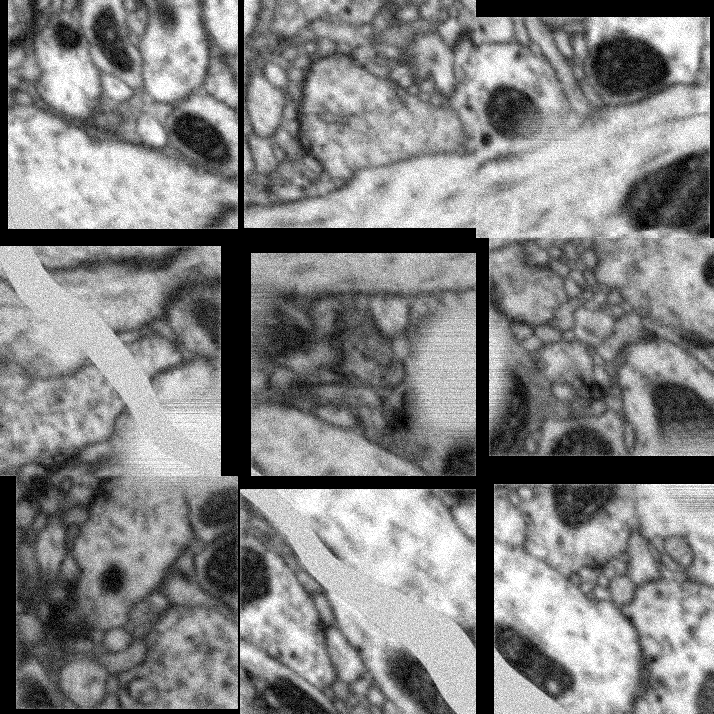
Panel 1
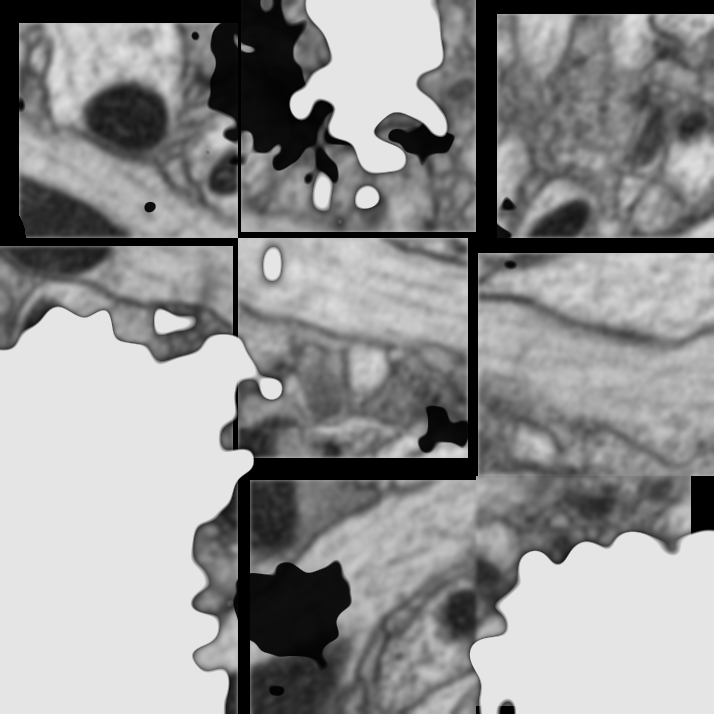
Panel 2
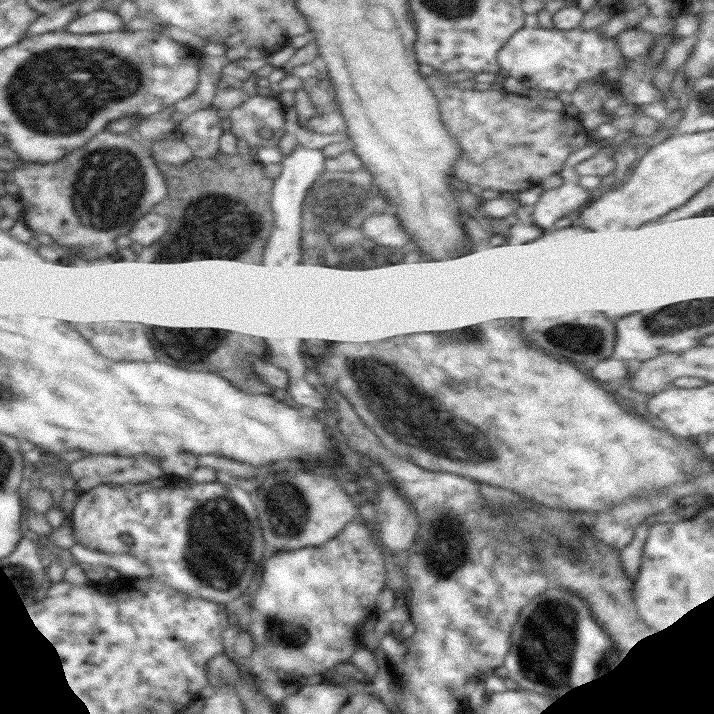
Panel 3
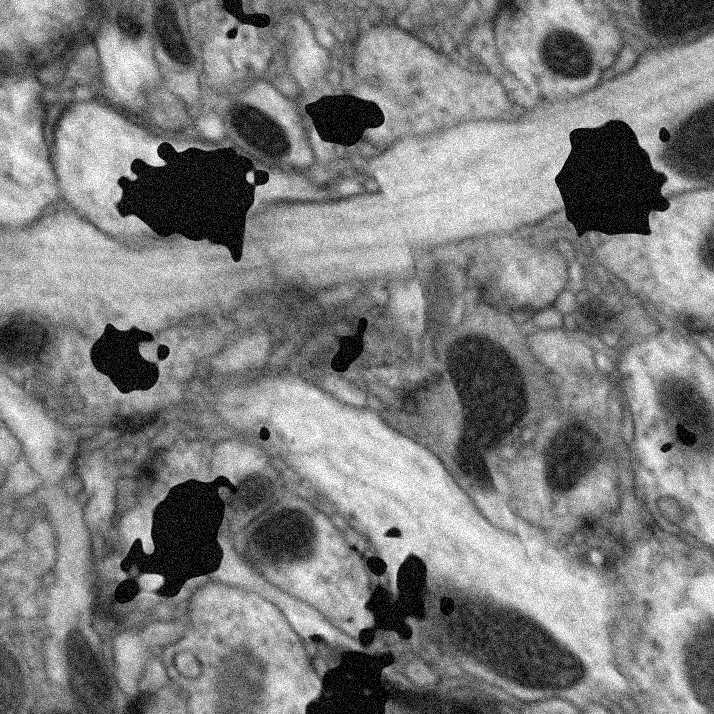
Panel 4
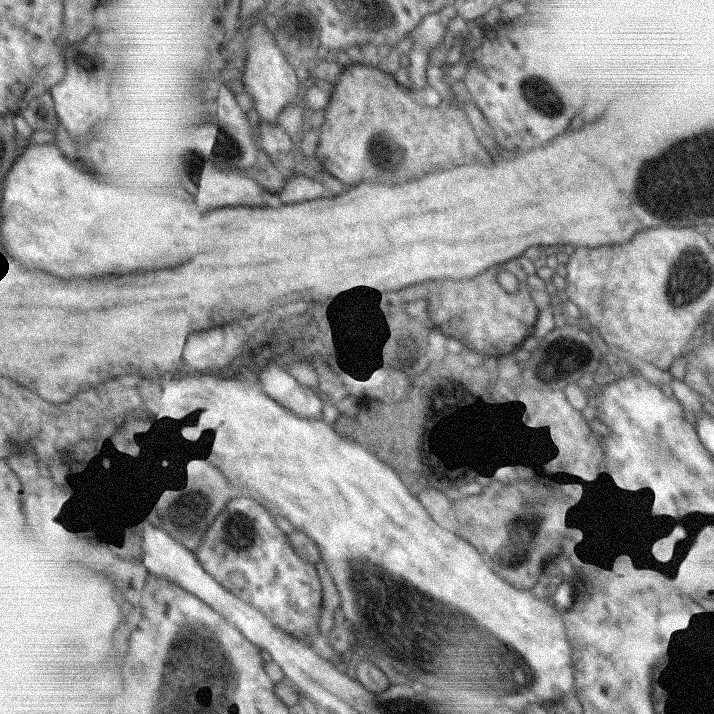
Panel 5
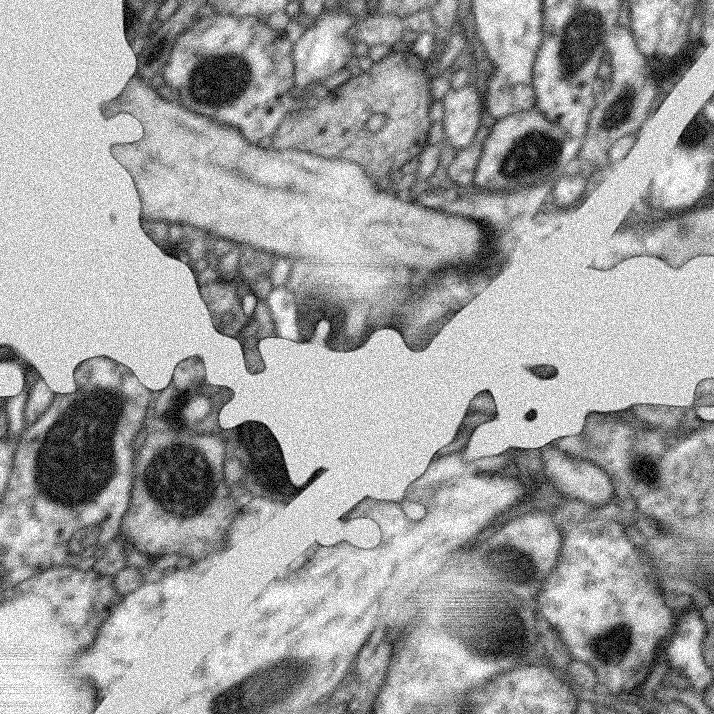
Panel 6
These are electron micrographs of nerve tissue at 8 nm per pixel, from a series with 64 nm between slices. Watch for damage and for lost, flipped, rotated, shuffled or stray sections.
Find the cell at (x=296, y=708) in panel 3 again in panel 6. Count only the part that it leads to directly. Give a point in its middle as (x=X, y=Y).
(x=684, y=652)

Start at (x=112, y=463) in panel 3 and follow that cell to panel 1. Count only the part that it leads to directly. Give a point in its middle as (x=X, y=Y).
(x=345, y=661)

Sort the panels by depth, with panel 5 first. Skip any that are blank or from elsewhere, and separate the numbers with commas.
5, 2, 4, 1, 6, 3

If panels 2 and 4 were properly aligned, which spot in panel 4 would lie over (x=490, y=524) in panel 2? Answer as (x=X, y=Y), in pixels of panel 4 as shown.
(x=231, y=448)

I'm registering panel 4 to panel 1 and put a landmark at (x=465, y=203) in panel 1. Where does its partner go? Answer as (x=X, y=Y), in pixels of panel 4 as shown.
(x=511, y=167)

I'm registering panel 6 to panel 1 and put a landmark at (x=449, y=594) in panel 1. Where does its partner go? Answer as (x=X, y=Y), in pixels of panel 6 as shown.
(x=319, y=615)

